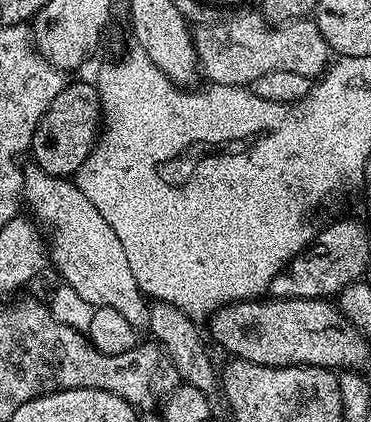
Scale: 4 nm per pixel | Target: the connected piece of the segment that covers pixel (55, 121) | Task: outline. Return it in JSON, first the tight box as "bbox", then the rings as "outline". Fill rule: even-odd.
{"bbox":[31,83,101,177],"outline":[[[66,83],[65,89],[55,94],[51,106],[47,106],[47,114],[43,114],[35,130],[31,149],[32,163],[52,176],[72,177],[93,151],[93,146],[99,139],[101,123],[101,103],[96,87],[92,83]]]}

